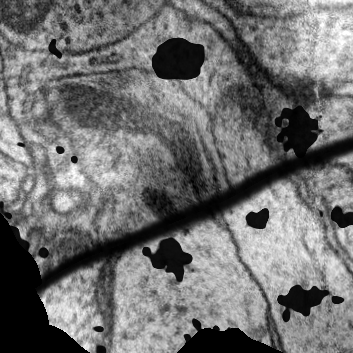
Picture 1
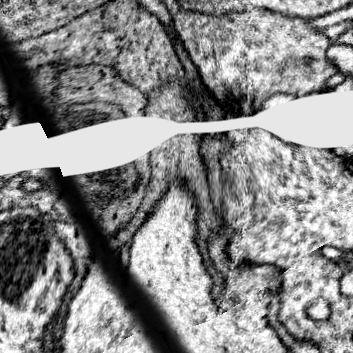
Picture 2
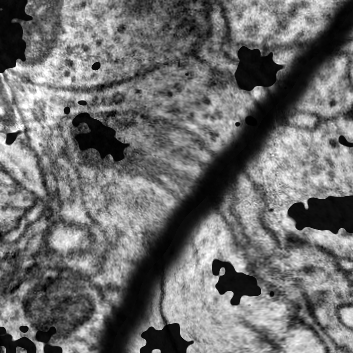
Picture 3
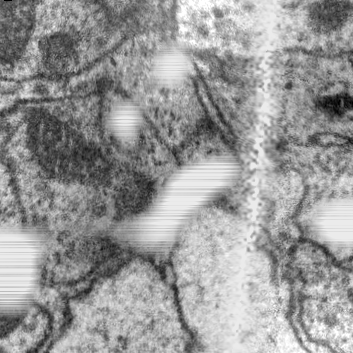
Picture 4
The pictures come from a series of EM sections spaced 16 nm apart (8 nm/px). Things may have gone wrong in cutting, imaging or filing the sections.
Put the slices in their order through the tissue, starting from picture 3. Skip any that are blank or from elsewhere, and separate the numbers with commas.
3, 1, 2, 4

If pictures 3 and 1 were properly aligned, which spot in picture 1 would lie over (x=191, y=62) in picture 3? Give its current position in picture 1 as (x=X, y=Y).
(x=165, y=11)

